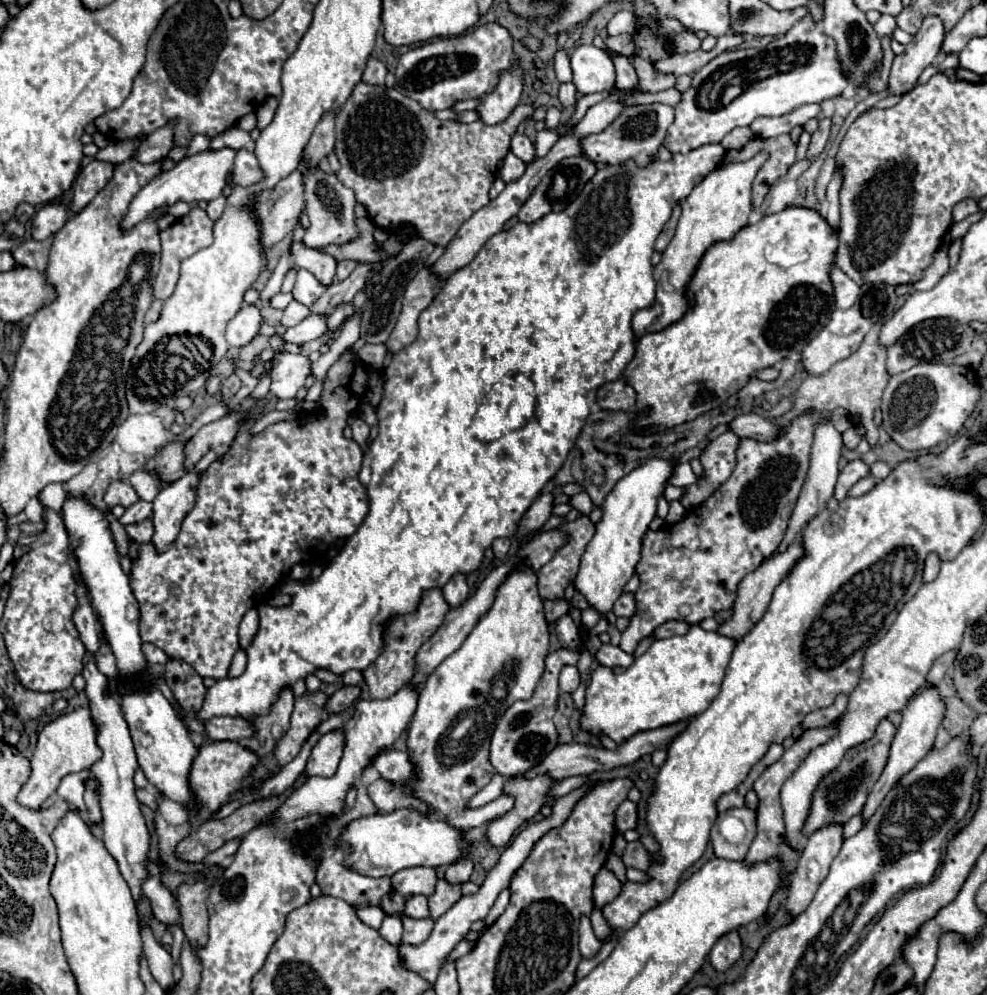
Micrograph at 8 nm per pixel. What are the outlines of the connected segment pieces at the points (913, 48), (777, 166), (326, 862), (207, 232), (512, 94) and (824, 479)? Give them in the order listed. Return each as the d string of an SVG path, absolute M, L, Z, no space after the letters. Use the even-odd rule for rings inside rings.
M928 16L922 22L922 28L906 44L906 50L894 58L888 90L892 96L902 96L910 92L926 66L930 66L940 54L940 44L944 40L942 22L936 16Z
M782 134L776 138L752 138L746 146L740 150L728 150L726 160L750 160L750 156L756 156L758 152L766 152L770 160L762 164L758 170L758 176L752 184L752 206L758 208L764 202L764 196L768 194L770 186L782 178L788 168L796 162L796 144L792 142L790 134Z
M334 848L332 854L322 858L316 872L316 884L320 886L322 894L340 898L354 908L380 906L382 896L392 892L390 878L372 878L350 872L350 868L342 864L346 852L350 852L350 848Z
M194 206L186 216L178 218L170 228L162 230L160 232L160 238L162 238L162 262L160 262L160 272L154 280L154 298L160 298L160 300L166 300L172 292L174 292L174 286L178 282L178 272L180 272L180 262L188 256L192 256L194 252L202 250L202 248L208 248L212 244L212 220L208 218L208 214Z
M512 66L508 72L500 74L500 82L496 90L482 98L482 104L478 106L482 120L486 124L504 122L510 116L510 112L518 106L520 94L522 94L522 76L520 70Z
M826 420L824 424L816 426L814 444L812 444L812 460L810 460L810 470L808 470L806 482L804 482L802 492L800 492L800 496L798 496L796 508L794 508L794 512L792 512L792 518L790 518L786 536L782 538L782 544L774 550L772 556L776 556L778 552L784 552L794 540L798 540L802 528L804 528L822 508L826 508L826 504L830 502L832 492L834 492L836 478L838 478L838 458L840 458L840 450L842 450L842 436L840 436L840 432L832 426L832 422Z

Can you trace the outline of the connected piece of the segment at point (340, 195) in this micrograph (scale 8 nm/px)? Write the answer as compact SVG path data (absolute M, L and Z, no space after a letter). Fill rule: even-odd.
M302 156L298 162L298 172L302 172L302 182L304 182L304 204L306 204L306 214L310 218L310 226L306 228L304 234L304 244L310 248L326 248L326 246L342 246L348 242L358 240L360 230L356 226L356 196L350 188L346 188L336 174L324 172L320 166L310 166L310 158Z

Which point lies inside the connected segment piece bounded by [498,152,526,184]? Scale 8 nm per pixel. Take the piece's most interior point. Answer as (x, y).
(512, 168)

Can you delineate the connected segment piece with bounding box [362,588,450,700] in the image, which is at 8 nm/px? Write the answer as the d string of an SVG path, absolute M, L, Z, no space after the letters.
M440 588L436 590L428 590L422 596L422 602L418 606L418 610L414 614L408 616L398 616L394 618L386 630L384 630L384 650L382 654L362 672L364 682L370 688L370 698L372 700L384 700L394 696L394 692L398 692L400 688L406 686L406 682L412 678L412 668L414 668L414 654L416 650L442 626L446 614L448 614L450 606L446 604L446 600L442 598Z

